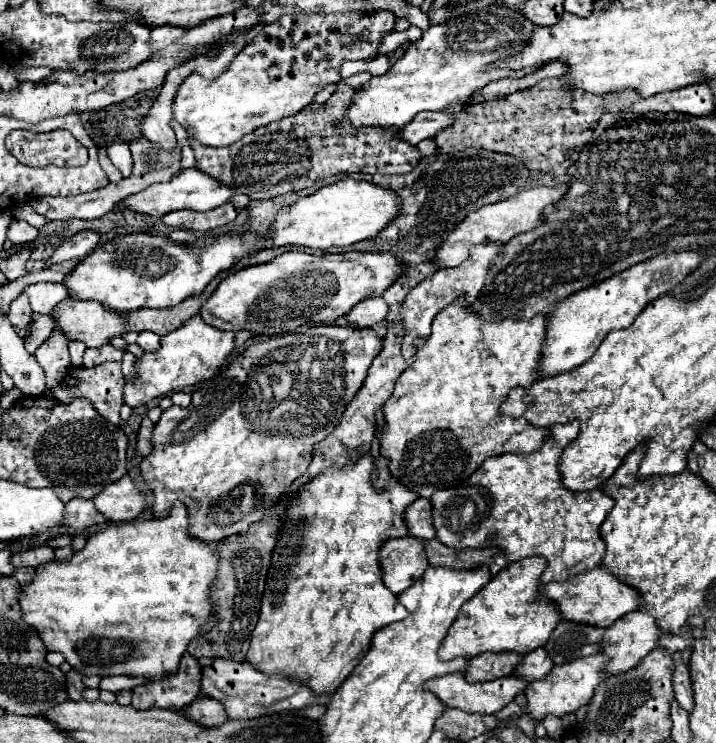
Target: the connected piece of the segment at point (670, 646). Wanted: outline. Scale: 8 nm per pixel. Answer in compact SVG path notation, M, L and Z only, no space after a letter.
M664 635L660 639L660 647L668 649L668 651L684 651L692 645L694 645L694 639L686 639L686 637L680 637L680 635Z

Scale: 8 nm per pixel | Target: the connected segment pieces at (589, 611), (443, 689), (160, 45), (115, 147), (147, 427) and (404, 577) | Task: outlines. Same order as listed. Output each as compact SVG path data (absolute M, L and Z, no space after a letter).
M602 565L594 567L594 569L588 569L580 575L572 575L572 579L566 579L566 581L546 583L544 585L544 595L550 601L558 603L558 609L560 609L564 621L590 623L590 625L598 625L598 627L608 627L616 619L620 619L626 613L640 607L640 591L620 583L616 579L616 575L612 577L612 571L608 571Z
M450 673L450 675L430 679L426 683L426 689L432 691L436 697L440 697L440 701L446 703L448 707L456 707L456 709L462 709L466 713L480 713L480 715L498 713L518 693L522 693L526 687L528 687L528 681L522 679L522 677L514 677L514 675L500 677L500 679L494 679L494 681L484 681L484 683L468 683L462 673Z
M164 25L164 27L156 27L150 31L150 39L148 45L152 47L152 53L162 51L164 47L168 47L170 43L174 43L178 37L184 35L186 29L182 27L172 27L172 25Z
M116 141L108 147L108 157L114 163L114 167L120 169L122 177L128 177L132 173L132 155L126 141Z
M144 417L140 425L140 433L138 433L138 451L144 457L152 453L152 431L154 431L154 423L148 417Z
M410 535L400 539L388 539L380 551L384 583L394 595L406 591L414 581L422 577L428 567L428 559L424 559L422 539Z

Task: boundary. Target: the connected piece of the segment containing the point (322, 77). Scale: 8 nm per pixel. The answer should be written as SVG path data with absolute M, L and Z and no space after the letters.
M368 11L368 13L332 13L332 15L282 15L278 21L268 23L256 39L236 55L232 67L228 67L218 79L204 79L200 75L190 75L180 85L172 113L174 119L186 129L192 129L192 139L210 147L232 145L246 133L256 131L262 125L280 121L284 117L296 115L300 109L314 101L314 95L330 83L340 81L340 63L344 59L374 59L378 53L380 37L394 27L394 15L390 11Z

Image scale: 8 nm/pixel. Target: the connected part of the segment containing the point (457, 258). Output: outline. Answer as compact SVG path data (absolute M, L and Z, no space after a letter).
M560 183L560 185L554 185L554 187L546 187L546 185L528 187L520 193L516 193L512 199L504 199L500 203L494 203L494 205L482 207L478 211L472 211L472 215L468 215L468 219L464 219L462 223L458 223L456 229L444 239L442 247L436 253L436 263L440 267L456 267L464 259L468 259L470 247L476 245L476 243L496 243L496 241L508 243L514 235L544 225L544 217L542 217L544 209L548 205L554 205L554 203L562 201L568 187L570 187L568 183L564 183L564 185Z

